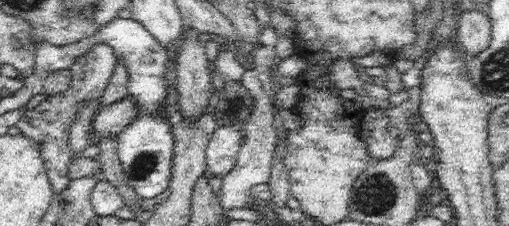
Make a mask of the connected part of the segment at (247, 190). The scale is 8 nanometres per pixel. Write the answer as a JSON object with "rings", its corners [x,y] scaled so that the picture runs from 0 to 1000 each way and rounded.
{"rings":[[[538,115],[521,119],[509,142],[499,221],[487,248],[499,301],[483,310],[472,350],[475,376],[497,420],[497,496],[477,558],[479,628],[470,659],[464,726],[450,770],[436,783],[436,827],[426,858],[434,912],[444,929],[473,916],[511,920],[513,894],[497,876],[495,823],[527,805],[532,770],[530,752],[536,735],[536,690],[544,637],[542,575],[536,558],[536,513],[540,513],[536,416],[542,412],[544,381],[532,358],[532,305],[546,274],[540,226],[546,146]]]}

